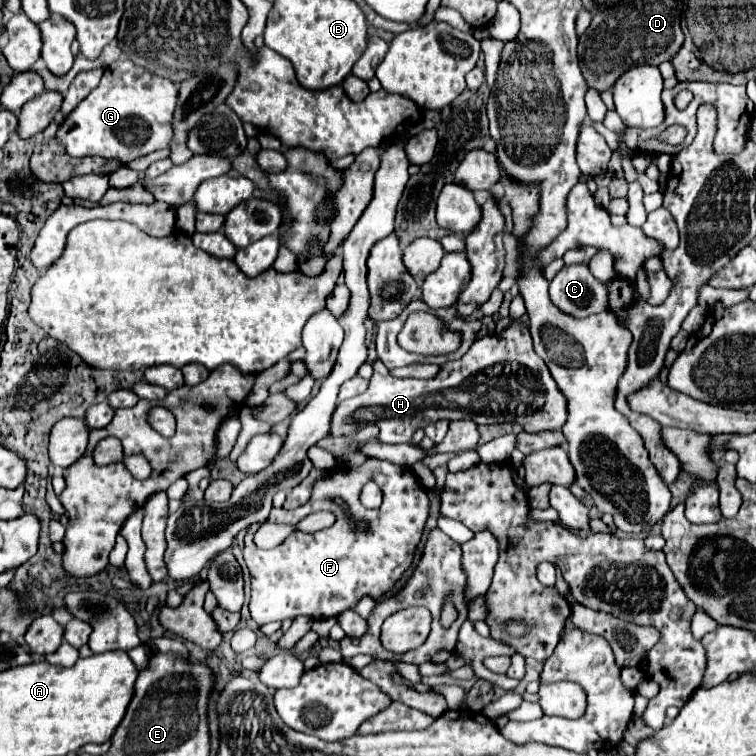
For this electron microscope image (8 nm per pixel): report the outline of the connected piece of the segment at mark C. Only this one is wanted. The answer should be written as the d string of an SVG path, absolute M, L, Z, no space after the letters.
M586 263L562 267L550 281L550 299L562 311L578 317L608 311L606 283L596 279Z

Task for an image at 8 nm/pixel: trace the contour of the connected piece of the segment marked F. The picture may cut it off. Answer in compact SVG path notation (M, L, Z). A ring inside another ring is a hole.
M372 457L360 467L332 469L330 475L314 483L312 497L306 505L292 511L274 509L268 521L296 525L306 515L322 509L336 515L332 527L312 535L304 535L296 529L282 545L270 551L258 549L254 545L254 533L246 533L244 559L252 579L250 615L258 625L296 619L300 615L322 621L354 609L364 595L374 601L382 599L412 565L430 515L430 497L420 481L412 481L410 467ZM370 479L374 479L384 493L384 501L378 509L366 509L360 503L360 491ZM332 497L342 497L348 509L332 503ZM356 523L366 523L366 527L356 529Z

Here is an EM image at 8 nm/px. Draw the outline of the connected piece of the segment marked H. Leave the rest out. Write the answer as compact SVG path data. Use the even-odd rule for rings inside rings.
M512 321L502 333L484 335L472 343L472 347L458 359L444 363L440 371L432 379L400 379L390 375L386 365L376 359L374 361L374 375L372 383L368 385L366 393L346 399L338 403L338 411L334 411L332 419L332 435L354 435L364 425L364 409L378 411L374 423L380 427L380 441L382 443L412 443L412 433L418 427L426 427L440 419L470 419L476 425L494 425L494 423L518 423L526 433L538 431L554 431L560 429L568 419L568 401L564 393L558 389L554 377L546 363L534 353L532 339L528 331L528 321Z

